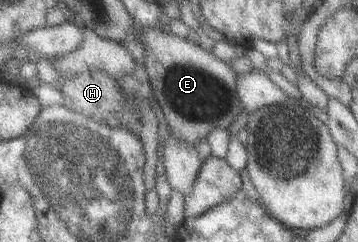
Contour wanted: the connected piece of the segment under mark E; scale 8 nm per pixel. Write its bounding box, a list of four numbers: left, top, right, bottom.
[140,28,240,145]

